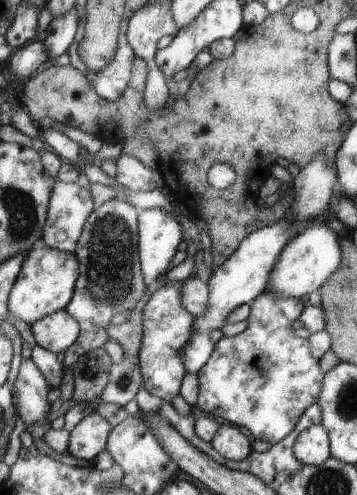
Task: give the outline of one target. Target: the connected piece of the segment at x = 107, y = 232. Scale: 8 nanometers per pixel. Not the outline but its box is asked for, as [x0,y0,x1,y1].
[64,198,146,369]

